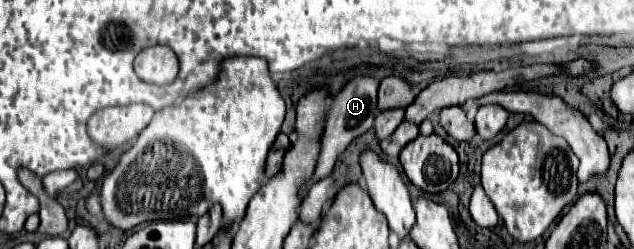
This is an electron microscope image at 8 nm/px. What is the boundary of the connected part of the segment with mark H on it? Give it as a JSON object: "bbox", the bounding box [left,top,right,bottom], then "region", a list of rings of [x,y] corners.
{"bbox":[308,76,380,186],"region":[[[354,76],[334,96],[332,108],[328,112],[328,120],[326,120],[326,126],[324,126],[324,134],[322,134],[322,150],[320,150],[320,158],[318,158],[318,164],[316,164],[316,172],[314,172],[314,178],[308,182],[308,186],[312,186],[320,178],[326,178],[332,172],[336,158],[346,150],[346,146],[356,136],[360,136],[362,132],[368,132],[374,126],[374,118],[376,118],[376,110],[378,110],[376,108],[378,84],[380,84],[378,78],[372,78],[372,76]]]}

